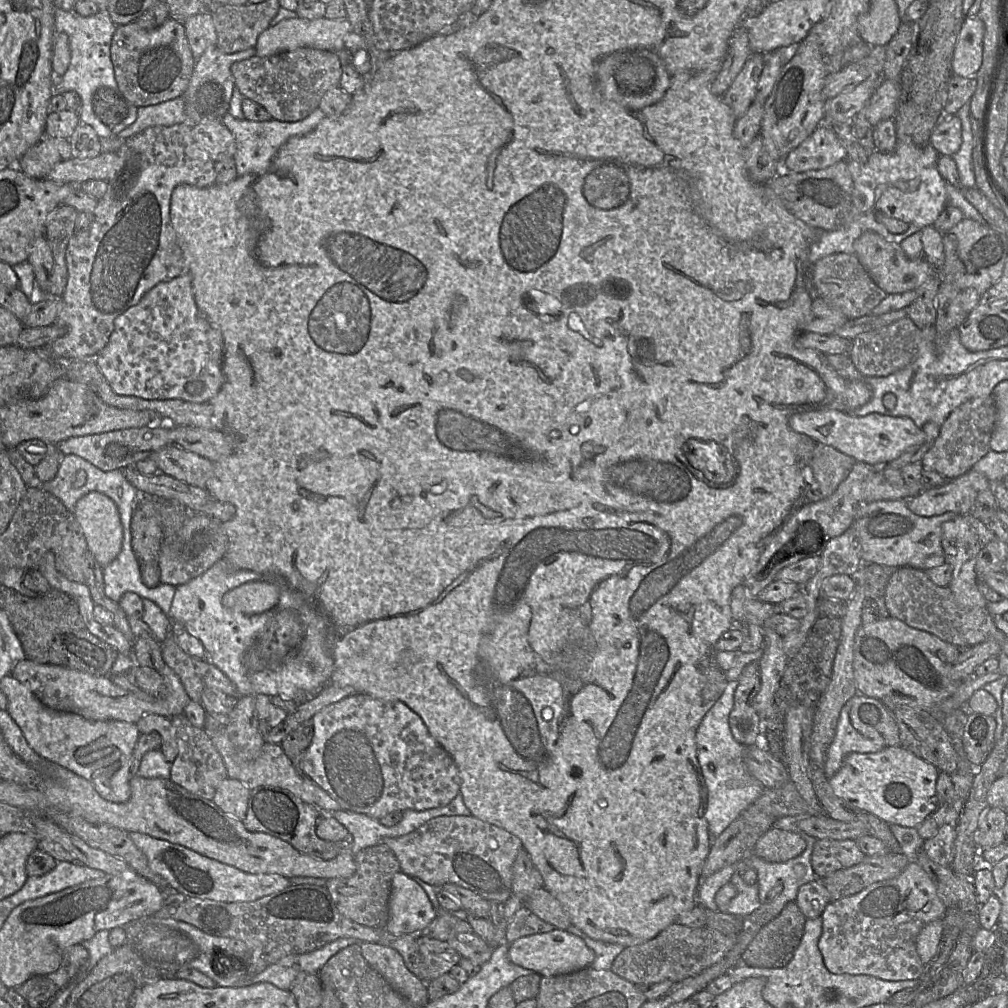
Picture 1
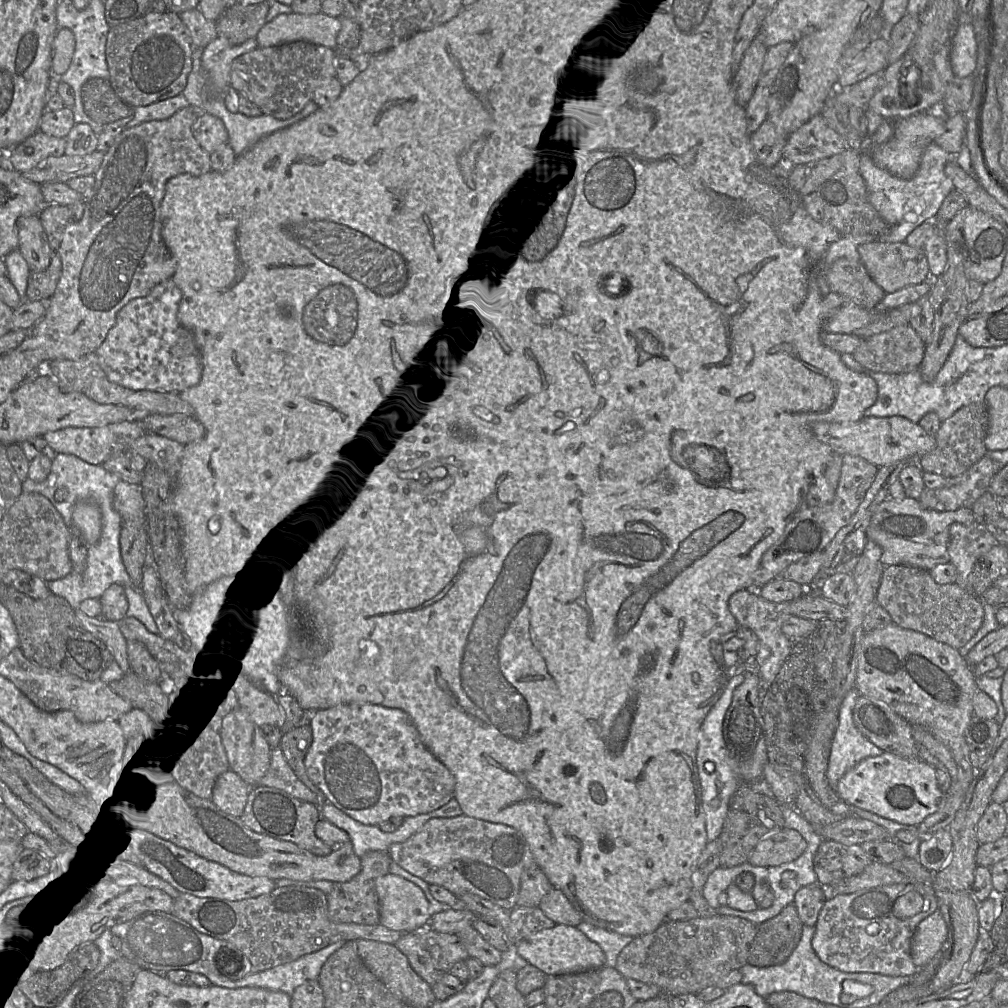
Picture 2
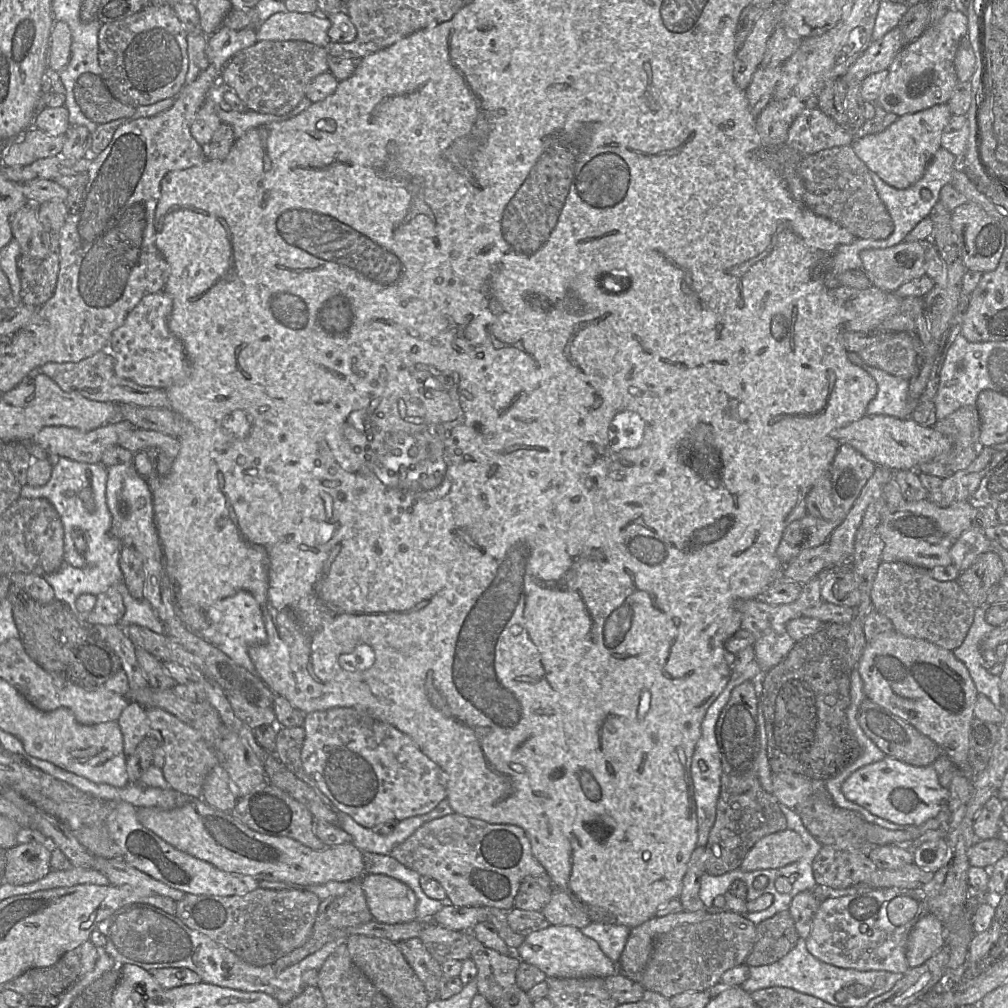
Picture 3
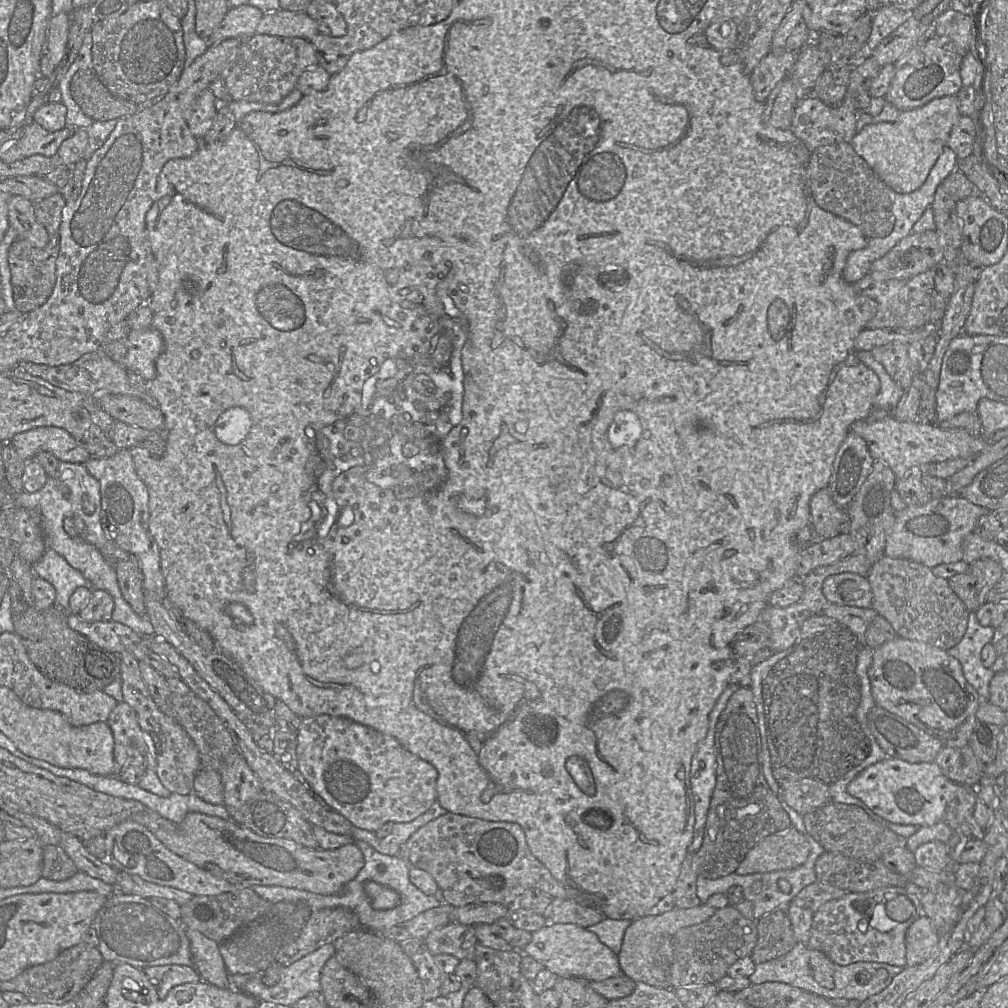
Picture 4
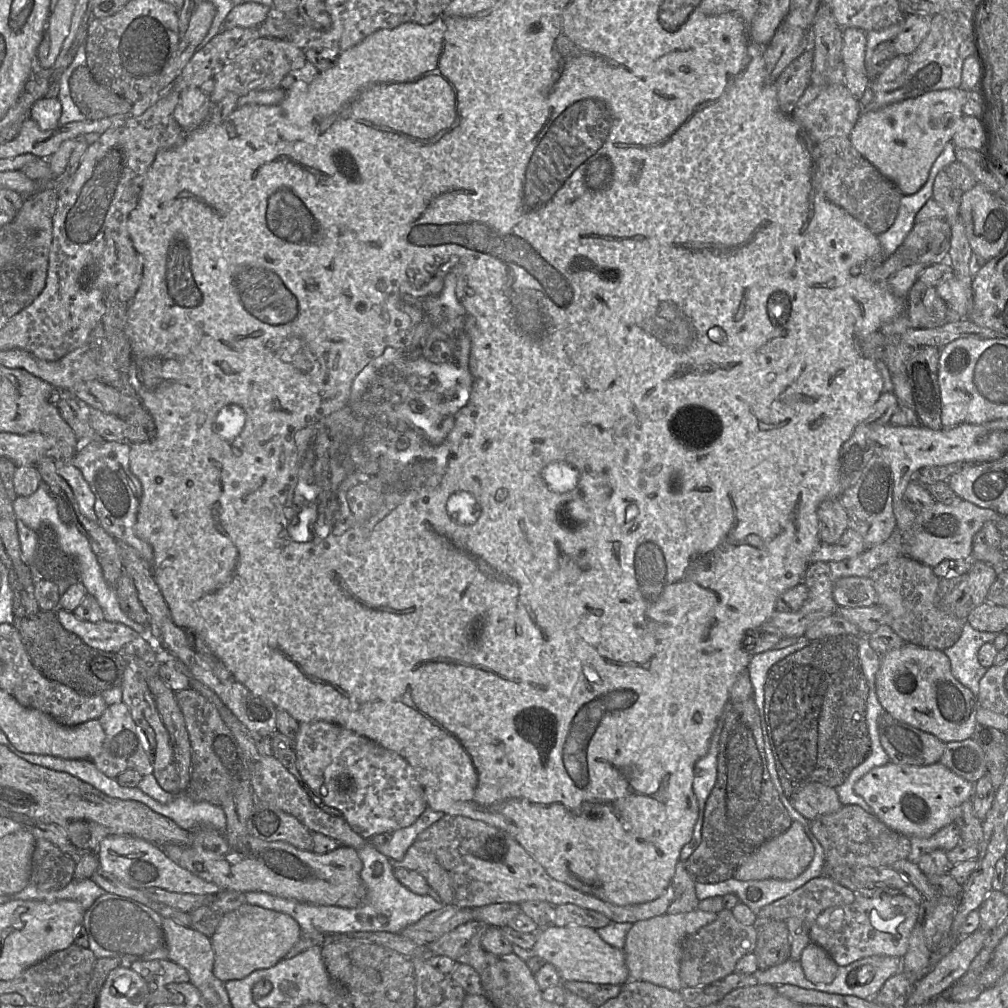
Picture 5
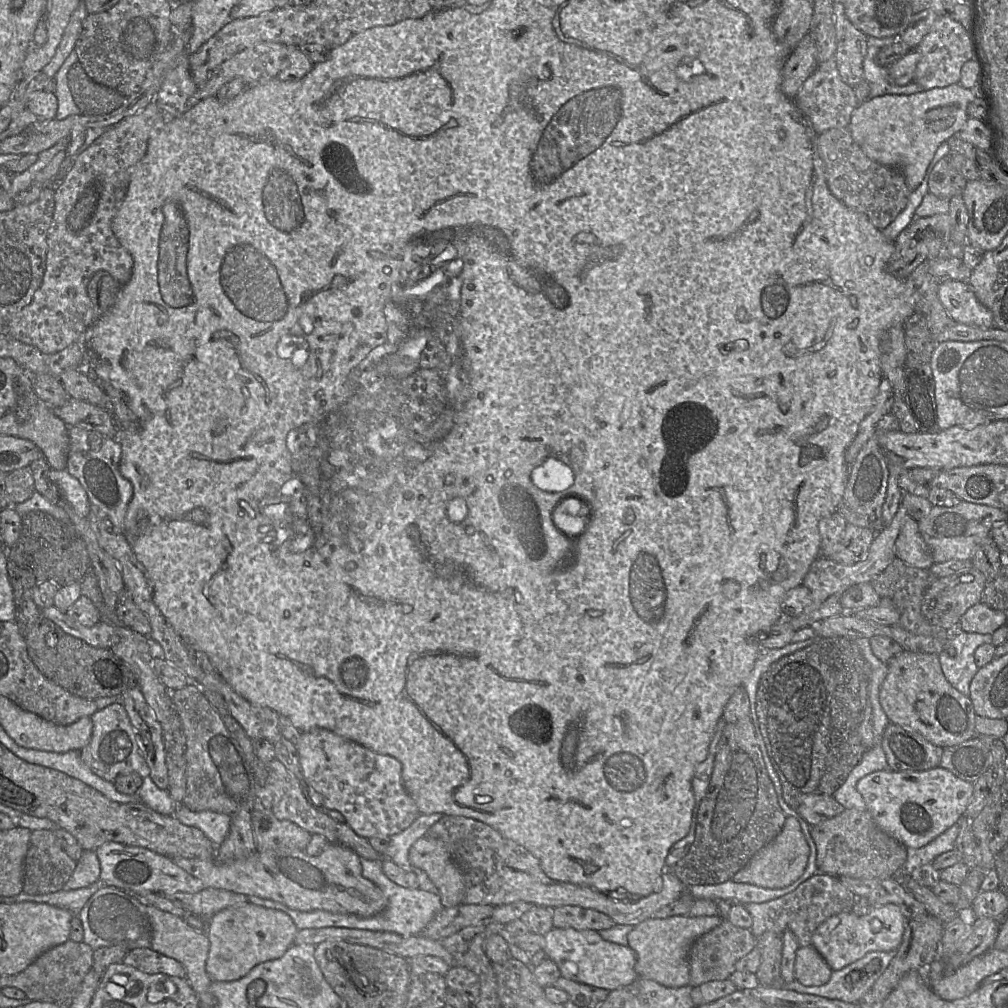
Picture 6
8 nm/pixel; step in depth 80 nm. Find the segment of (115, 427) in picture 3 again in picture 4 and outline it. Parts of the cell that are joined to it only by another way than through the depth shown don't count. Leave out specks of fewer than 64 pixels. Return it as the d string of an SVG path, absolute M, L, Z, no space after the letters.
M58 427L33 428L15 435L8 443L25 461L33 460L40 451L48 451L59 461L71 463L84 464L91 458L83 442Z

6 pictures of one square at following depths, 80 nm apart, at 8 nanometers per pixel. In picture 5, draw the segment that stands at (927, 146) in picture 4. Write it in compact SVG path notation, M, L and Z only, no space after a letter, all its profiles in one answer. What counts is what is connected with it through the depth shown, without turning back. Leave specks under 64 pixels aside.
M958 88L936 90L916 98L907 98L886 105L875 111L863 111L850 133L854 148L866 158L884 177L893 182L903 195L916 193L927 181L930 169L963 120L962 107L968 99L968 91Z

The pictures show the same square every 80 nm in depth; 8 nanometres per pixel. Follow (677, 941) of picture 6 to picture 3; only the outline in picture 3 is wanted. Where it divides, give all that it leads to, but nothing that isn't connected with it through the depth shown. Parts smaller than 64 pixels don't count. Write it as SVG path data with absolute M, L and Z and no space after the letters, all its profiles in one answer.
M710 910L654 916L641 925L631 928L625 947L618 962L618 971L636 981L647 965L653 944L658 936L683 924L697 923L707 919Z

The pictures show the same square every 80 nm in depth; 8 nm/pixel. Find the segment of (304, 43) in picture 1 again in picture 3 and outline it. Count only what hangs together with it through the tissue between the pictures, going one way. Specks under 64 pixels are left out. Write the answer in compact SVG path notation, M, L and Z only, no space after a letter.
M279 12L257 27L257 40L300 40L325 47L331 41L328 36L330 27L330 20L319 12Z

